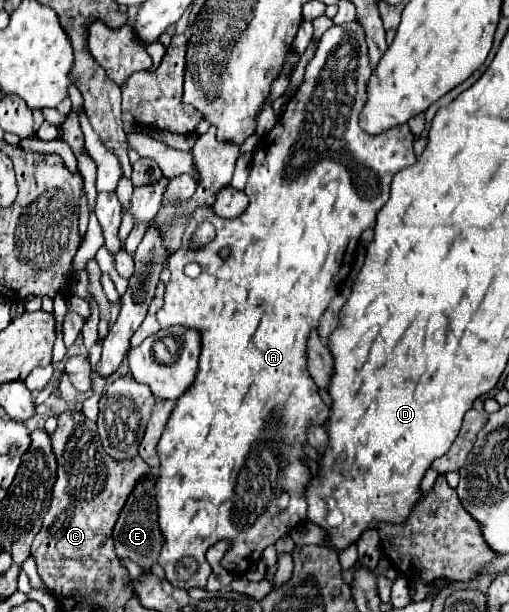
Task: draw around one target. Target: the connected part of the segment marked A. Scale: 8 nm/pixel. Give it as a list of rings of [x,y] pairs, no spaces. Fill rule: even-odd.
[[[359,21],[333,25],[321,37],[317,53],[305,69],[305,79],[289,99],[285,113],[253,153],[251,173],[245,185],[249,205],[243,215],[237,219],[221,219],[211,207],[199,207],[183,233],[181,249],[177,249],[167,263],[171,281],[167,283],[165,303],[157,311],[159,325],[171,327],[179,323],[201,329],[197,379],[189,391],[177,399],[157,445],[161,459],[157,509],[159,527],[165,537],[159,565],[165,569],[167,581],[175,587],[205,587],[211,575],[205,553],[217,541],[227,539],[231,543],[221,565],[241,575],[259,561],[261,553],[257,551],[263,551],[287,535],[307,517],[305,485],[311,481],[309,465],[303,459],[307,431],[313,425],[325,425],[329,417],[329,407],[323,403],[307,371],[305,347],[309,333],[319,327],[329,301],[347,279],[361,233],[375,225],[379,209],[389,199],[391,179],[417,161],[409,125],[397,125],[379,135],[367,135],[359,127],[369,77],[371,67],[363,25],[359,25]],[[203,221],[213,223],[217,235],[201,249],[191,249],[193,233]],[[223,247],[231,249],[227,259],[219,257]],[[191,261],[201,265],[197,279],[189,279],[183,273],[183,267]],[[283,493],[289,495],[289,507],[281,511],[277,499]]]

